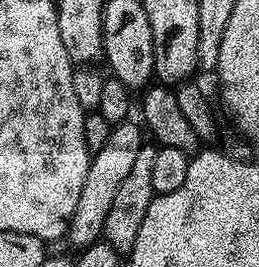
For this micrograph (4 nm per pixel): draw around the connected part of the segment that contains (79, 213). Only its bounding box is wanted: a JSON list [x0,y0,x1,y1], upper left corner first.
[68,120,144,248]

